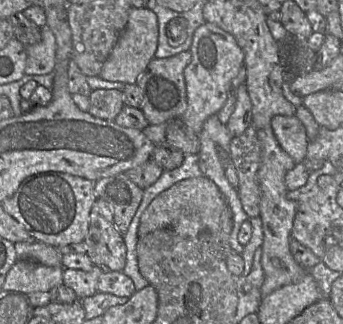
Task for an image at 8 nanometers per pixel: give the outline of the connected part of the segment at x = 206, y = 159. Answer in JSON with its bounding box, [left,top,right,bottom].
[198,114,249,254]

